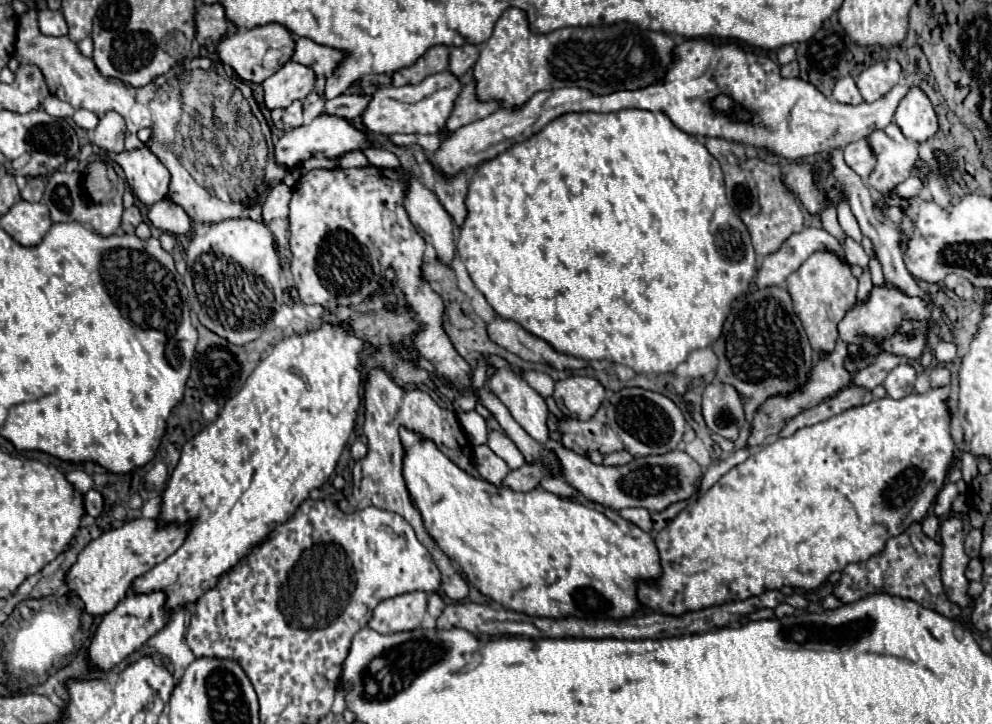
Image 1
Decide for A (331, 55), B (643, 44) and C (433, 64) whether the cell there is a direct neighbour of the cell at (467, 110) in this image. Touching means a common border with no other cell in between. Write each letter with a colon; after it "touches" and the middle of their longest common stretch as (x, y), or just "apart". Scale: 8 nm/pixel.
A: apart
B: touches (484, 102)
C: apart

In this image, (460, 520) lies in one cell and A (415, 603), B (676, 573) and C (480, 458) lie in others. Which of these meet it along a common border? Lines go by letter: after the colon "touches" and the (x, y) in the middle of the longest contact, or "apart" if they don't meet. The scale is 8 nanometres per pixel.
A: apart
B: touches (651, 581)
C: touches (487, 481)

